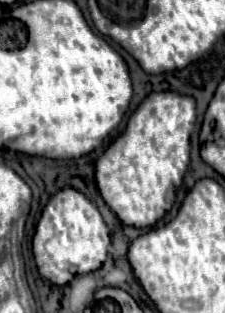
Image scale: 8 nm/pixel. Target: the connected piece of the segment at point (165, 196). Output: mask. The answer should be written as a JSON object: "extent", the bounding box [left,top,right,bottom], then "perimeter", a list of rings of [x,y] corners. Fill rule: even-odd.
{"extent":[97,91,195,227],"perimeter":[[[161,91],[147,95],[135,113],[129,117],[125,131],[103,151],[97,159],[97,187],[109,209],[131,227],[151,227],[157,223],[173,205],[175,191],[183,183],[183,175],[189,167],[189,137],[195,125],[195,99],[189,95]]]}

